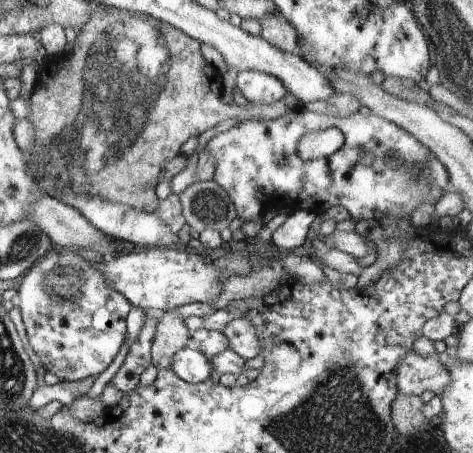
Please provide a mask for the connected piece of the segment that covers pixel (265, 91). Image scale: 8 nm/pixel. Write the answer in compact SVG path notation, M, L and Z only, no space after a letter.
M250 70L237 73L236 87L254 104L270 105L286 95L281 81L263 72Z

